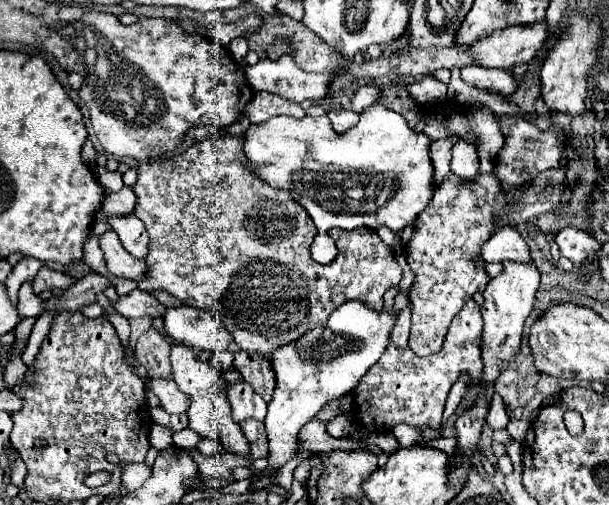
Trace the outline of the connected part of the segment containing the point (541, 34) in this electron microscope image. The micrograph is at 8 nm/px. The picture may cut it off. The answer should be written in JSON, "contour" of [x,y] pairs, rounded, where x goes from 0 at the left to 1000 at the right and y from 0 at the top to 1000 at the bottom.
{"contour":[[[890,40],[887,48],[837,51],[785,79],[772,99],[785,111],[795,135],[841,135],[844,127],[864,127],[903,75],[903,48]]]}

